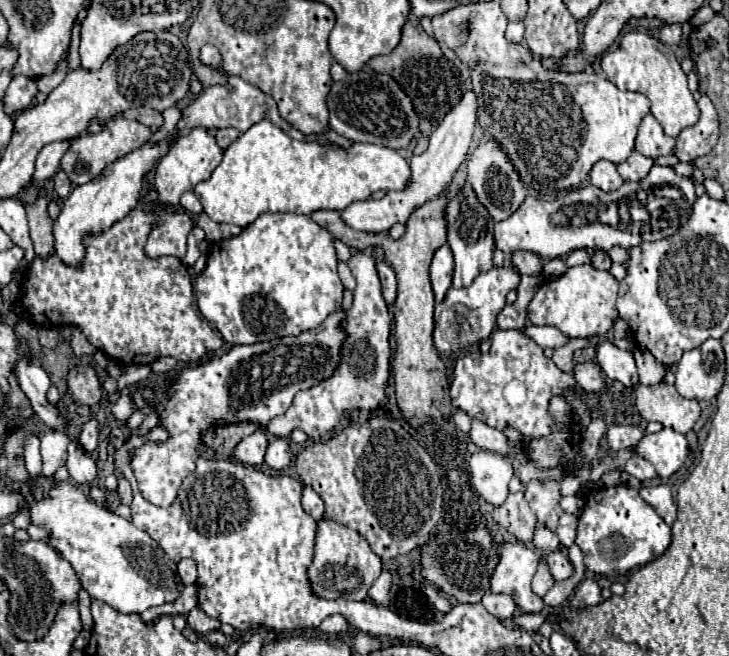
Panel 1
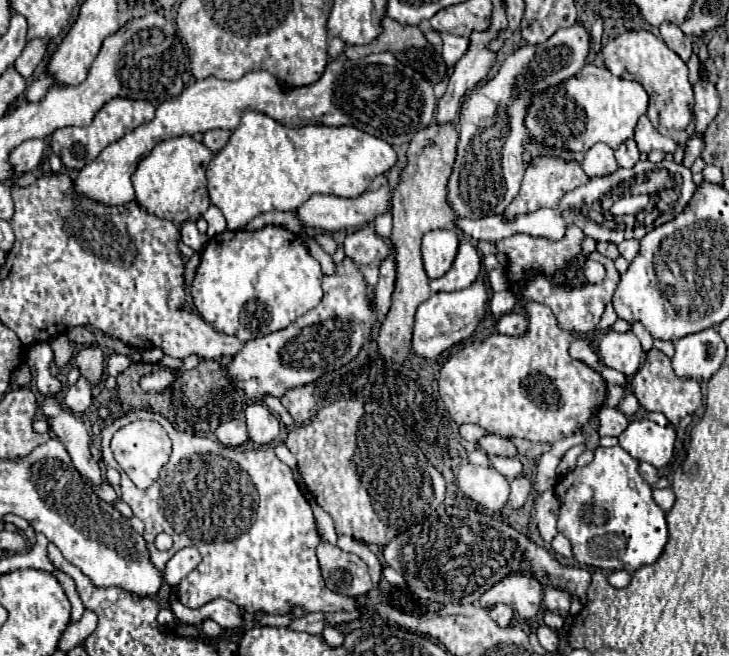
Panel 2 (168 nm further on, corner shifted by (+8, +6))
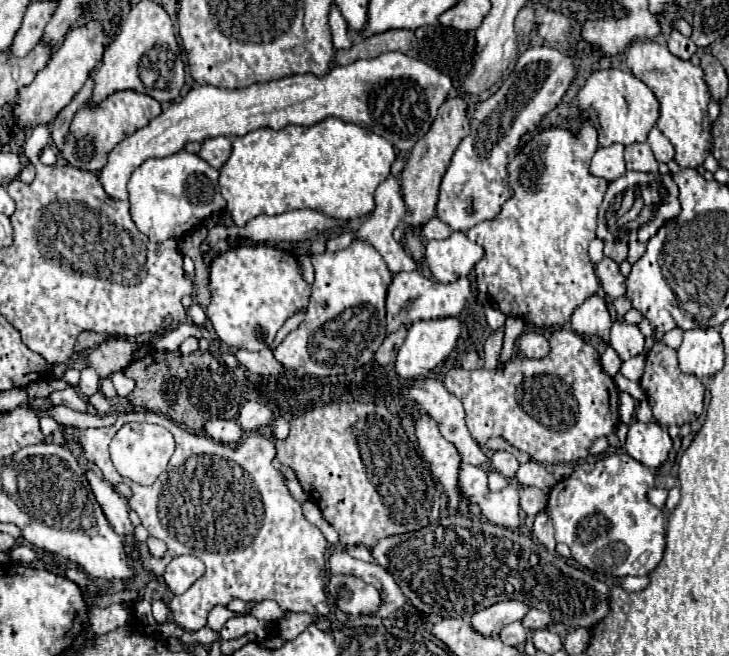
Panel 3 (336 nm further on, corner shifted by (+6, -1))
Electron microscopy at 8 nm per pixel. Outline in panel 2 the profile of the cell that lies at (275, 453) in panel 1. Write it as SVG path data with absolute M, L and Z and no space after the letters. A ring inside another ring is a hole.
M249 403L245 407L245 423L249 439L255 445L267 445L279 435L279 417L263 403Z

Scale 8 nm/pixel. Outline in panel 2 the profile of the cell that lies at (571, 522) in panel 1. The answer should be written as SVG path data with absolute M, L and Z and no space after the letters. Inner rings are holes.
M545 491L535 499L535 521L539 527L539 535L545 543L549 543L557 535L557 513L559 499L553 491Z

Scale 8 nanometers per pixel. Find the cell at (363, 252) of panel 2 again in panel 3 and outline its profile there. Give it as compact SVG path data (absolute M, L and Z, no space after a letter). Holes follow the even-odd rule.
M389 176L385 182L379 184L377 192L375 192L375 210L367 216L367 220L355 230L355 240L365 240L367 244L371 244L385 260L389 272L393 274L399 274L403 270L415 270L417 264L415 260L405 252L403 244L399 244L391 234L393 230L397 228L397 224L401 222L405 214L405 204L403 204L403 198L401 198L401 188L399 188L399 178L393 178Z

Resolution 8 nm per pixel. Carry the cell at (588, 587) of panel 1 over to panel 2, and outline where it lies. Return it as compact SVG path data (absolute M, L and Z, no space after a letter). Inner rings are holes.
M547 589L543 595L543 607L561 617L569 615L569 603L571 603L569 595L563 593L561 589Z

